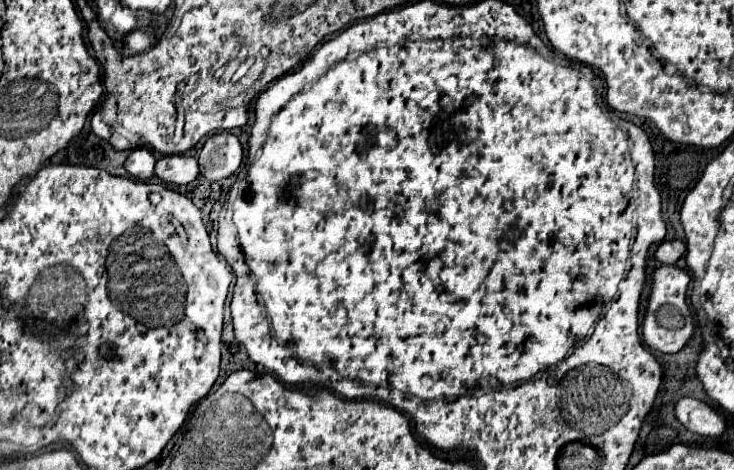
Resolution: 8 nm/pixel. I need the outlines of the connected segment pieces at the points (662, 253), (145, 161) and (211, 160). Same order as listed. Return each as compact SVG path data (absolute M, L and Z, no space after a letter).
M681 240L661 242L659 248L655 250L655 258L657 258L661 264L675 264L683 254L685 254L685 244L683 244Z
M137 148L129 154L127 162L125 162L125 168L129 174L133 174L135 178L139 180L149 180L155 176L155 164L157 164L157 158L151 150L147 148Z
M231 132L213 134L201 148L199 168L207 180L221 180L231 176L243 160L243 146Z

